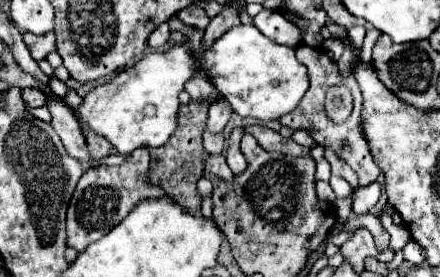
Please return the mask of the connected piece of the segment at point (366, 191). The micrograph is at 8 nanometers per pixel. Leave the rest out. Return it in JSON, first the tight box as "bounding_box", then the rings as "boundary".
{"bounding_box":[352,181,380,215],"boundary":[[[374,181],[366,187],[358,187],[354,191],[354,203],[352,203],[352,211],[356,215],[362,215],[362,213],[368,213],[380,199],[380,185]]]}

